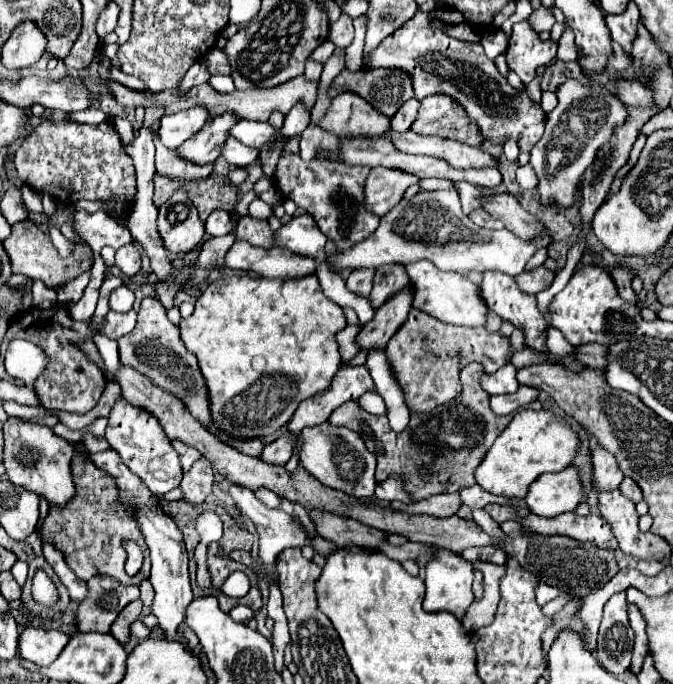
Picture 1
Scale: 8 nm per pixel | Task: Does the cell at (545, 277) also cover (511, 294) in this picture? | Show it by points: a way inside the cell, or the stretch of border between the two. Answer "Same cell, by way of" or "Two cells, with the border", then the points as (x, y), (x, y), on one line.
Two cells, with the border (515, 278), (521, 291), (536, 296)

